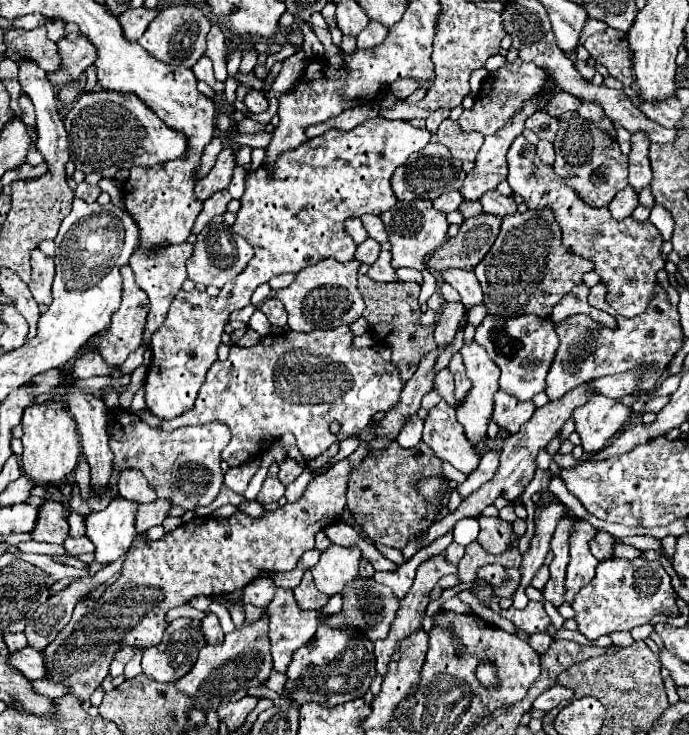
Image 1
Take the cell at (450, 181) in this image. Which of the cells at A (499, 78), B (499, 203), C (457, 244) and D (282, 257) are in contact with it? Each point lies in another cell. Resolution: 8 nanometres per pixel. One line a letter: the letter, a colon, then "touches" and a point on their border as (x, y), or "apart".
A: apart
B: apart
C: apart
D: touches (400, 165)

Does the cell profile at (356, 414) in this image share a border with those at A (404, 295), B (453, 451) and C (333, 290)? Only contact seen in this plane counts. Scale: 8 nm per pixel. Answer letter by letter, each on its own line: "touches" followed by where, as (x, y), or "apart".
A: touches (396, 371)
B: apart
C: touches (319, 328)

